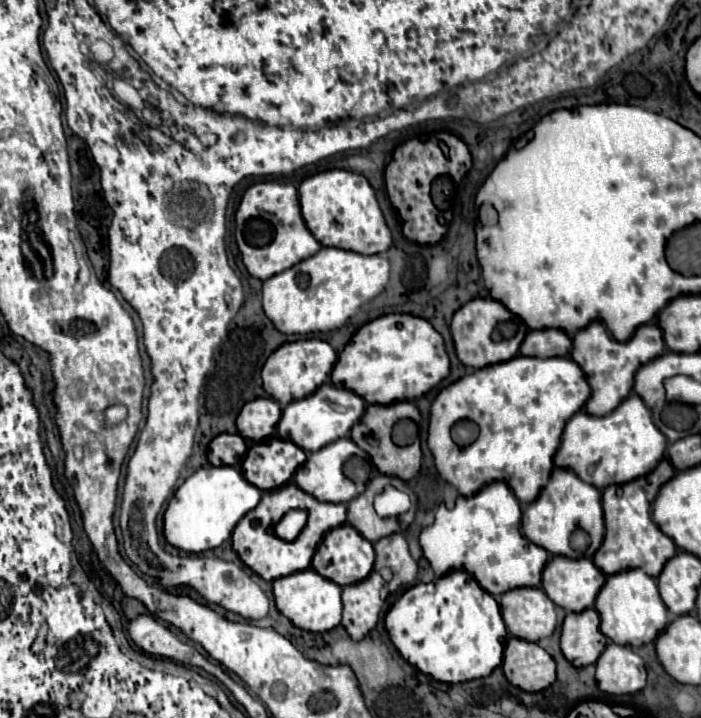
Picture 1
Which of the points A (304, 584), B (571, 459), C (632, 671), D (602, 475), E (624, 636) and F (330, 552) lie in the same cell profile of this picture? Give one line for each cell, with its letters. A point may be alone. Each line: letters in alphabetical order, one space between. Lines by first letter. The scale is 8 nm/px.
A
B D
C
E
F

